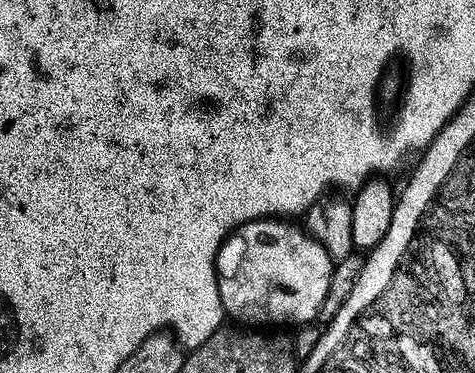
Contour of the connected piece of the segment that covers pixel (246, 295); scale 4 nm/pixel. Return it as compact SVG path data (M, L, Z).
M266 219L252 221L246 225L240 225L235 232L229 234L229 238L221 244L221 250L217 256L217 286L221 288L221 306L225 308L226 318L230 322L240 323L245 327L281 327L277 325L309 325L320 318L321 309L327 299L328 287L331 285L335 262L329 257L328 251L315 238L311 237L304 229L296 229L296 224L285 219Z

